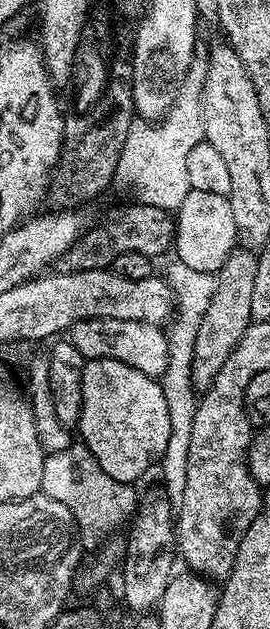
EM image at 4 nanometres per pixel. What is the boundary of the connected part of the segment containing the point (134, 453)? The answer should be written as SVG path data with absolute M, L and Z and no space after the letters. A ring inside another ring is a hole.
M88 360L83 365L81 382L81 418L77 425L82 443L90 450L92 458L113 478L122 484L134 485L151 468L151 463L162 457L169 442L169 406L165 406L162 383L156 377L141 374L133 366L116 360Z

